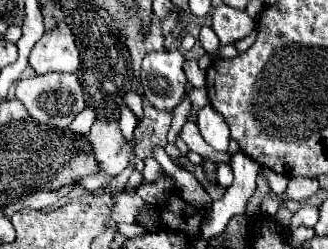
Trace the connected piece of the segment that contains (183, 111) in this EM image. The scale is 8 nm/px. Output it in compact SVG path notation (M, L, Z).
M186 84L186 91L184 94L184 99L182 102L174 108L173 110L173 120L171 123L170 130L167 134L167 141L169 143L175 143L177 139L177 135L180 133L183 125L187 121L187 116L189 116L189 110L191 110L191 102L189 100L189 90L193 89L191 84Z

